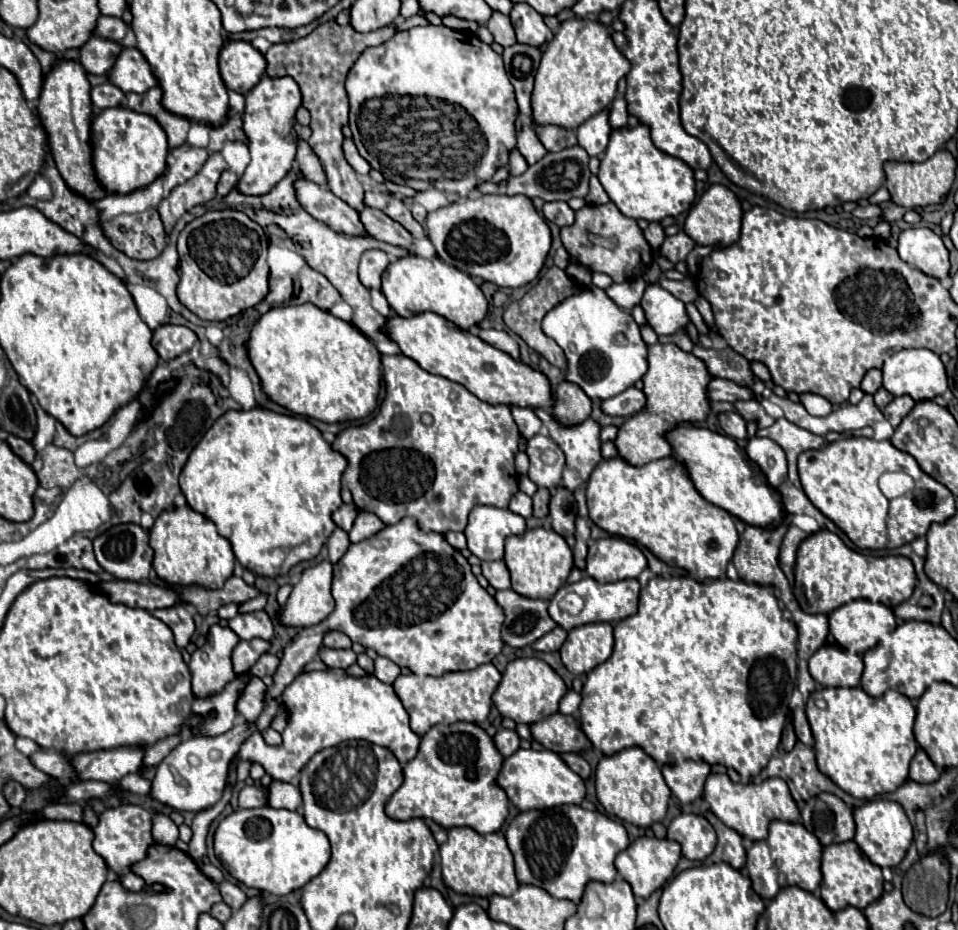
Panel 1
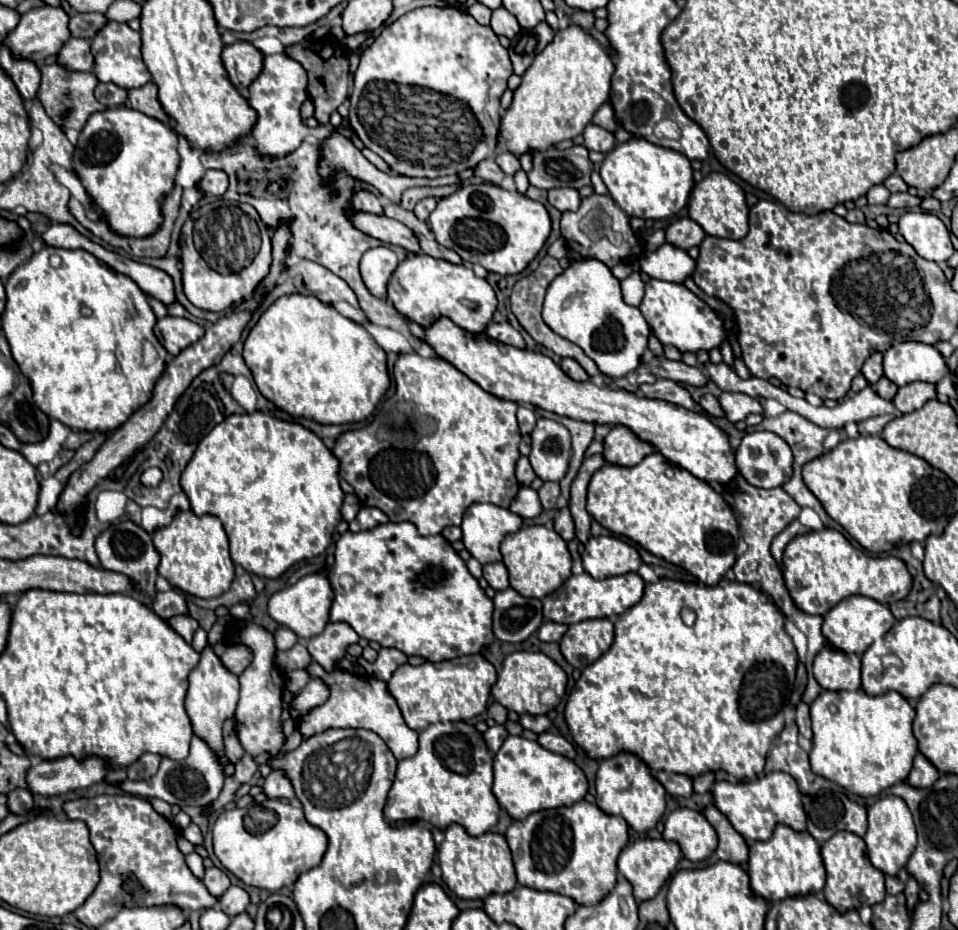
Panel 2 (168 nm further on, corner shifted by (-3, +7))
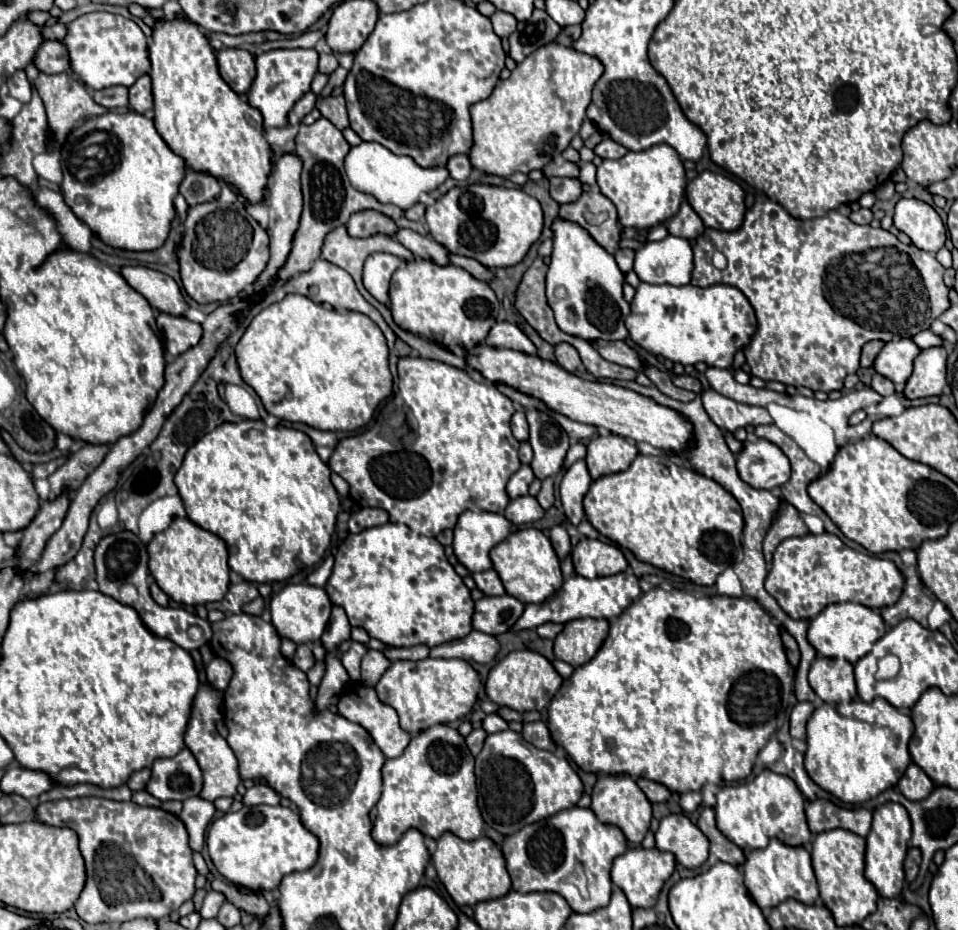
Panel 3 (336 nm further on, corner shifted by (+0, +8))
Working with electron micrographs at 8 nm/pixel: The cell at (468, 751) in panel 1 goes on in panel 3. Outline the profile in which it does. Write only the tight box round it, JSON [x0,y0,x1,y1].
[373,725,483,843]

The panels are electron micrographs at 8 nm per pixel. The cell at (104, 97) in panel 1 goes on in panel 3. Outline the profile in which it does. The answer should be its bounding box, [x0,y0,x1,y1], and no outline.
[93,87,127,109]

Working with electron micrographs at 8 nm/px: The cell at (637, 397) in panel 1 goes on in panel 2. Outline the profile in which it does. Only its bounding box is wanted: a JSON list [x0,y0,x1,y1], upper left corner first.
[640,378,708,416]

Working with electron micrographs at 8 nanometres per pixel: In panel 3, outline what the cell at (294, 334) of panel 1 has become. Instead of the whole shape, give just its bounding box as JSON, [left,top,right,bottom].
[235,295,393,431]

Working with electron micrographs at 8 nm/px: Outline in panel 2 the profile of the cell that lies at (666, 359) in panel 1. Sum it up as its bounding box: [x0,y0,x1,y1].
[602,426,654,466]

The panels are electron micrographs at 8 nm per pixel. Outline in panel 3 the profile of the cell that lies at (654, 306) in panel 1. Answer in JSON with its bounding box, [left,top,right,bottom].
[625,283,757,367]

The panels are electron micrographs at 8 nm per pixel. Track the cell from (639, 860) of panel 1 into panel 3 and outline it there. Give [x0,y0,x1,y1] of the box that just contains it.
[611,847,675,907]

